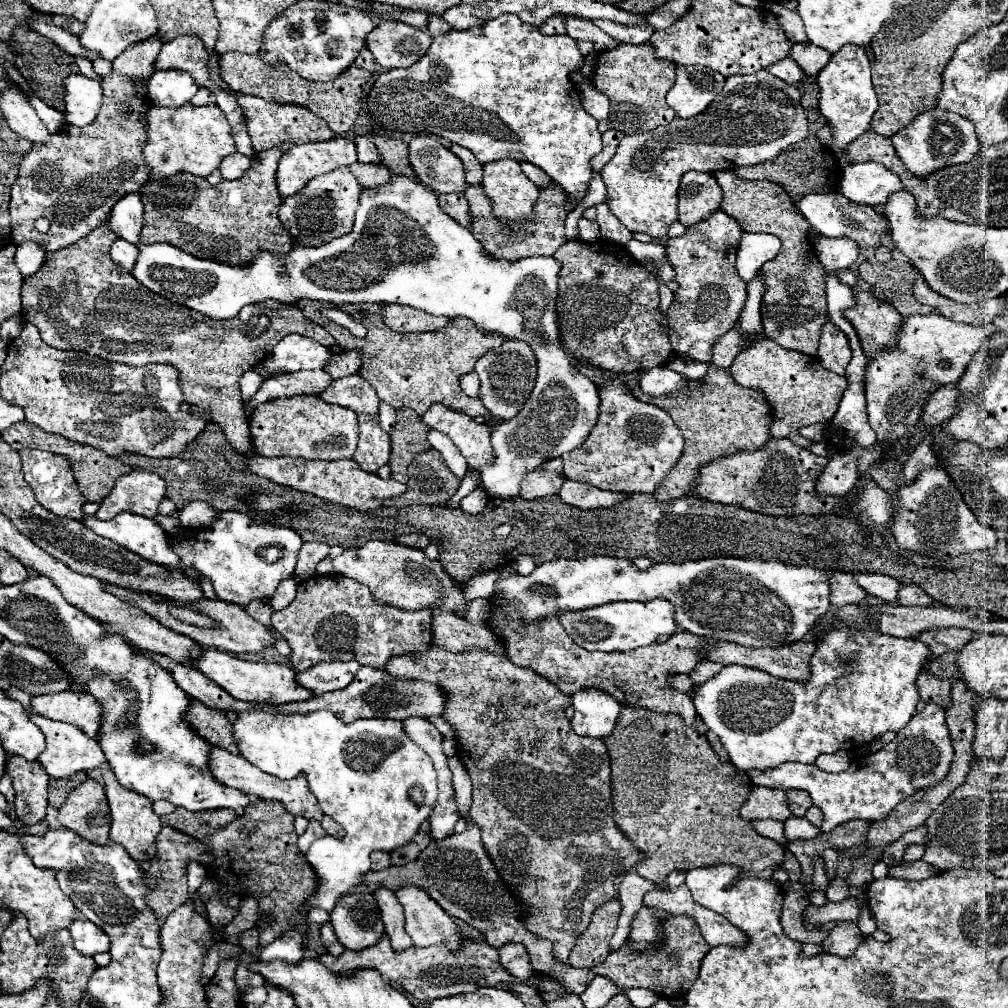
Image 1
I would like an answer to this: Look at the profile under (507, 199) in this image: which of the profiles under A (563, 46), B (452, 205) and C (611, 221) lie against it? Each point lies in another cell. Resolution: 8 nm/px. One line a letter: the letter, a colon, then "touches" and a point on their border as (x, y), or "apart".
A: touches (502, 158)
B: apart
C: apart

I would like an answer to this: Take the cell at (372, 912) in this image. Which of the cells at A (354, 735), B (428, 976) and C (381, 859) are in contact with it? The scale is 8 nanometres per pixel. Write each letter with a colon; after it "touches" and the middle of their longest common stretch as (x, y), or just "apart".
A: touches (336, 899)
B: touches (365, 947)
C: apart

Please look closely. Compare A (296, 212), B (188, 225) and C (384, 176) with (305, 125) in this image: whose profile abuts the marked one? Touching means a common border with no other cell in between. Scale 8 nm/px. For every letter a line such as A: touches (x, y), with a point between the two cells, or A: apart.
A: apart
B: touches (271, 148)
C: apart

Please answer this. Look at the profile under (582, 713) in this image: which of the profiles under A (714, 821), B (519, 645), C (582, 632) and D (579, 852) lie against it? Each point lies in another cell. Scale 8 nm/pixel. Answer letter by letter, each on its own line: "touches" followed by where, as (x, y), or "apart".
A: touches (615, 722)
B: touches (603, 691)
C: apart
D: touches (582, 735)

